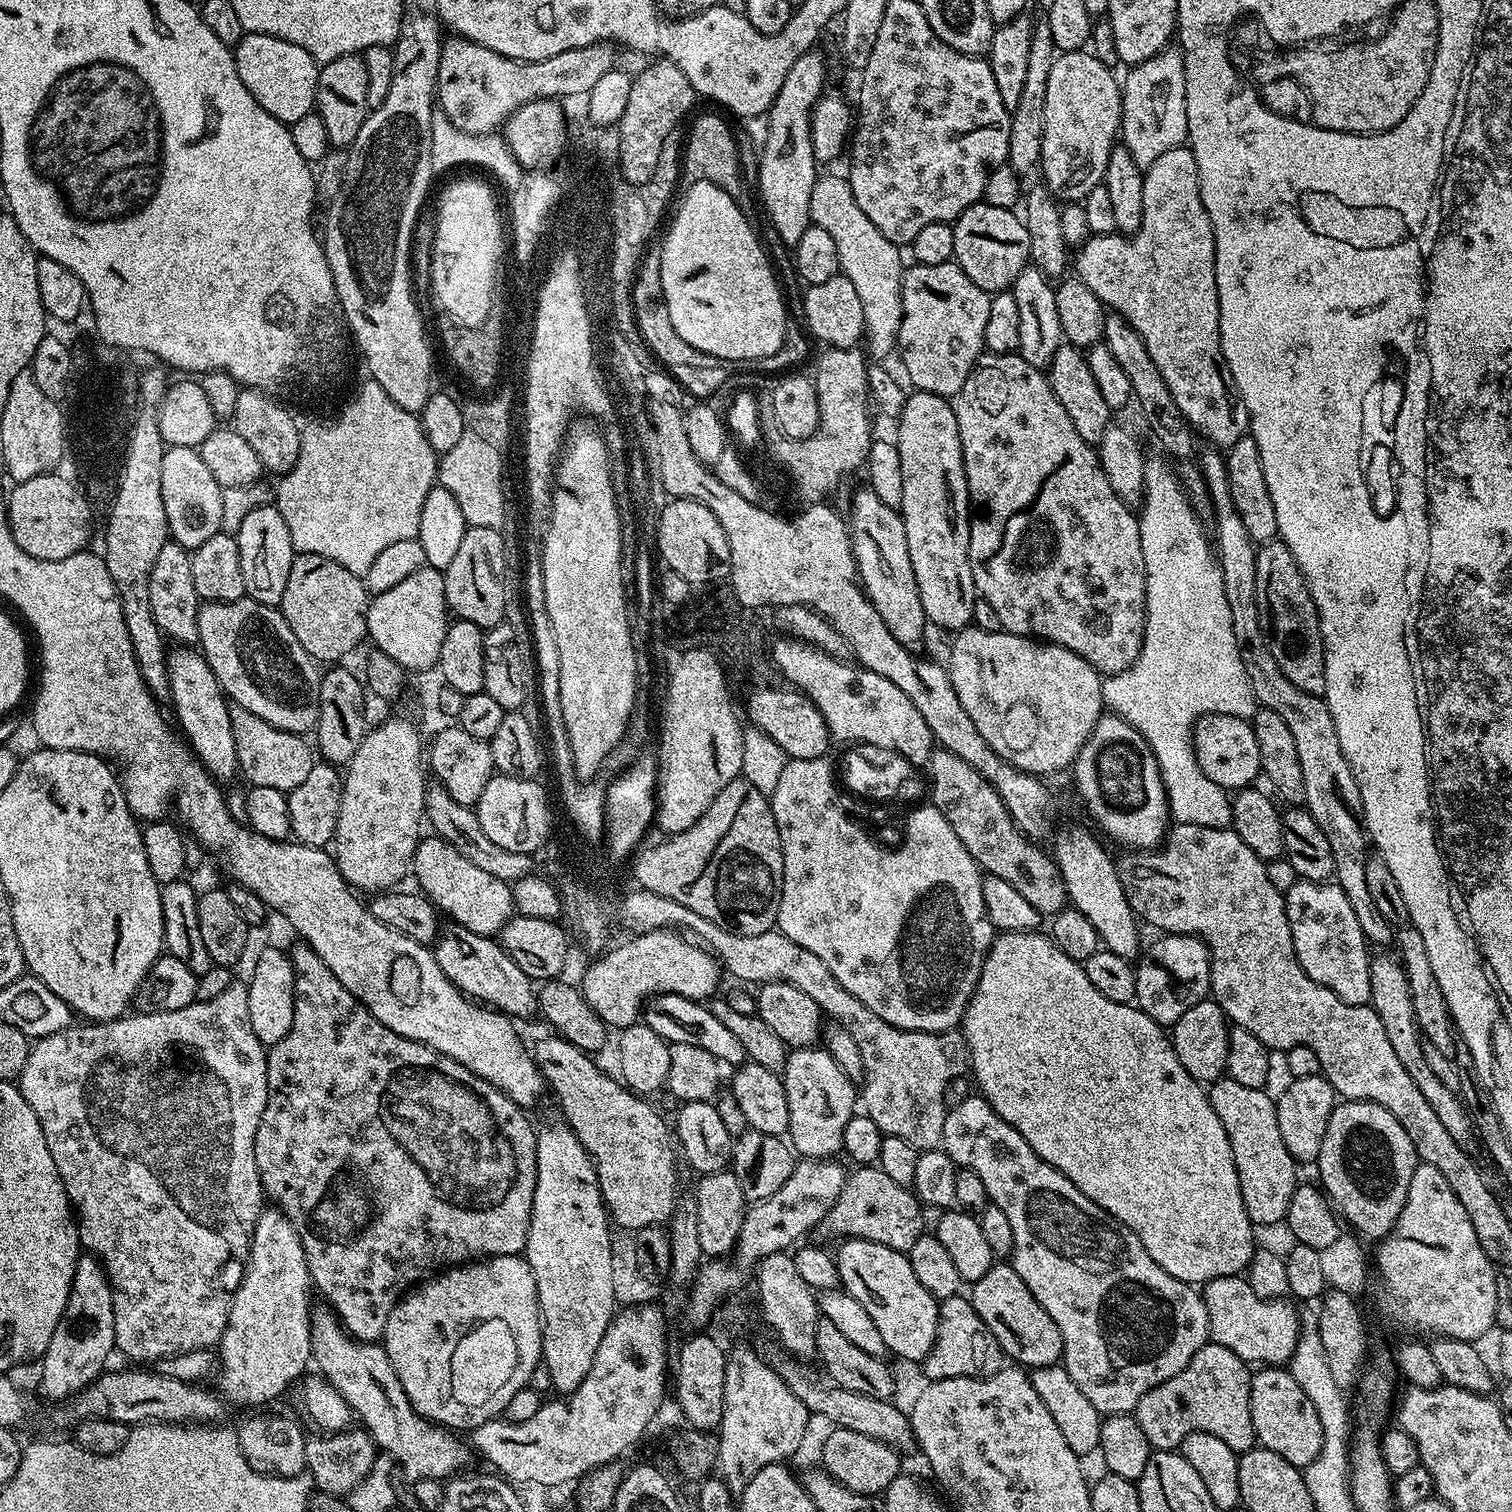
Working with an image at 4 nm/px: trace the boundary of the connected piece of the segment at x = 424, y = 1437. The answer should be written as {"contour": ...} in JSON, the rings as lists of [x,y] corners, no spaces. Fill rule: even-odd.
{"contour":[[[316,1306],[312,1310],[312,1360],[317,1364],[324,1379],[346,1398],[353,1417],[362,1425],[364,1431],[372,1435],[372,1441],[383,1455],[391,1456],[397,1465],[404,1467],[404,1472],[409,1476],[409,1481],[439,1480],[447,1481],[447,1476],[455,1477],[463,1473],[468,1463],[471,1462],[474,1452],[467,1443],[459,1440],[455,1431],[441,1425],[432,1423],[425,1416],[420,1416],[414,1410],[410,1398],[406,1398],[406,1390],[402,1390],[402,1382],[398,1382],[398,1374],[386,1354],[386,1350],[379,1343],[367,1340],[355,1340],[340,1323],[339,1316],[327,1306]]]}

